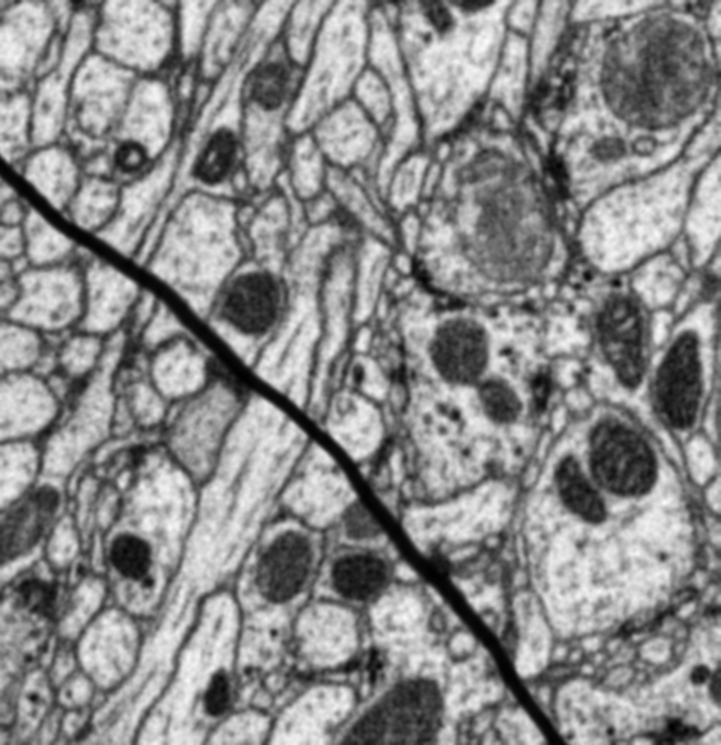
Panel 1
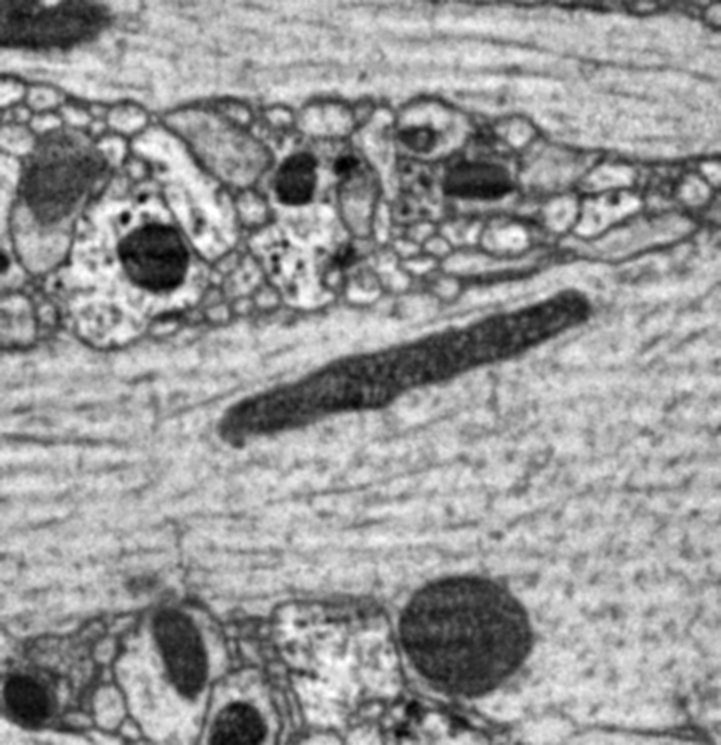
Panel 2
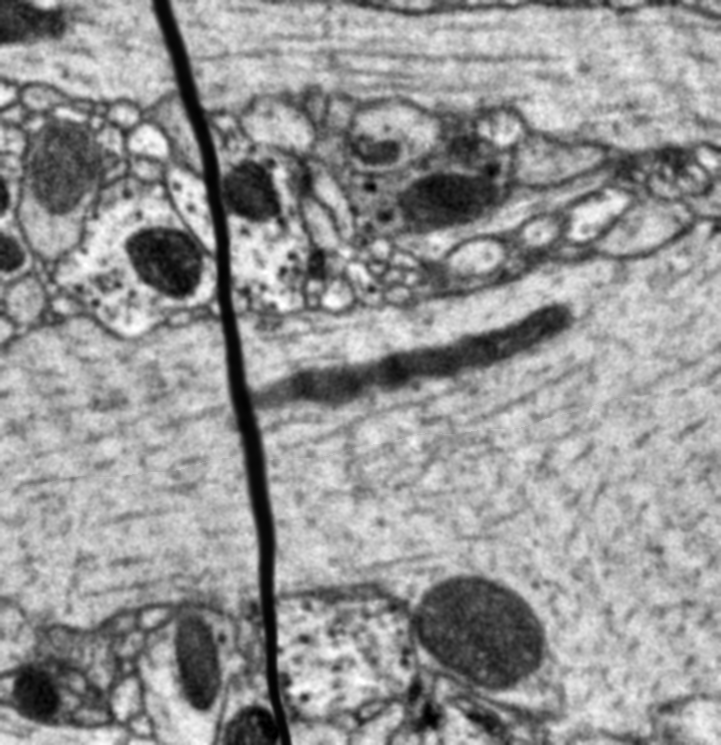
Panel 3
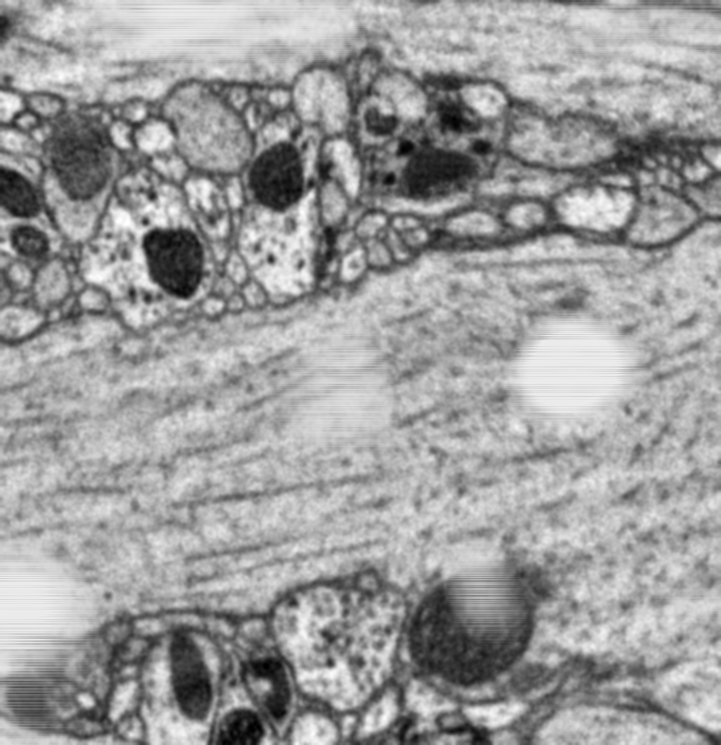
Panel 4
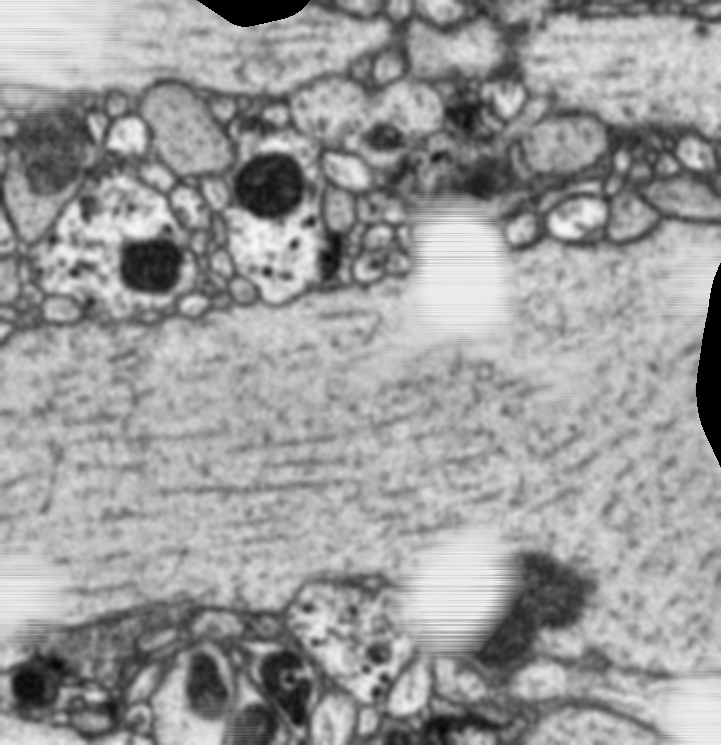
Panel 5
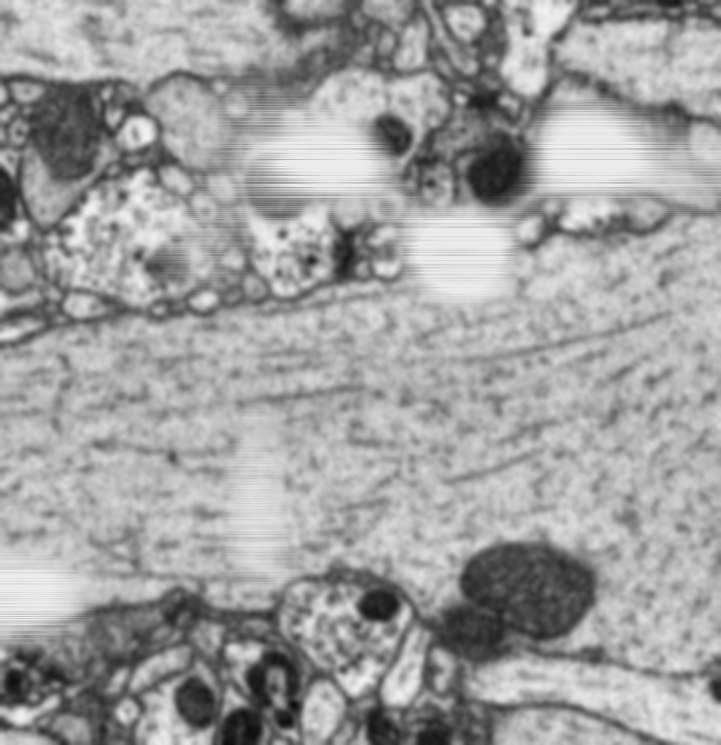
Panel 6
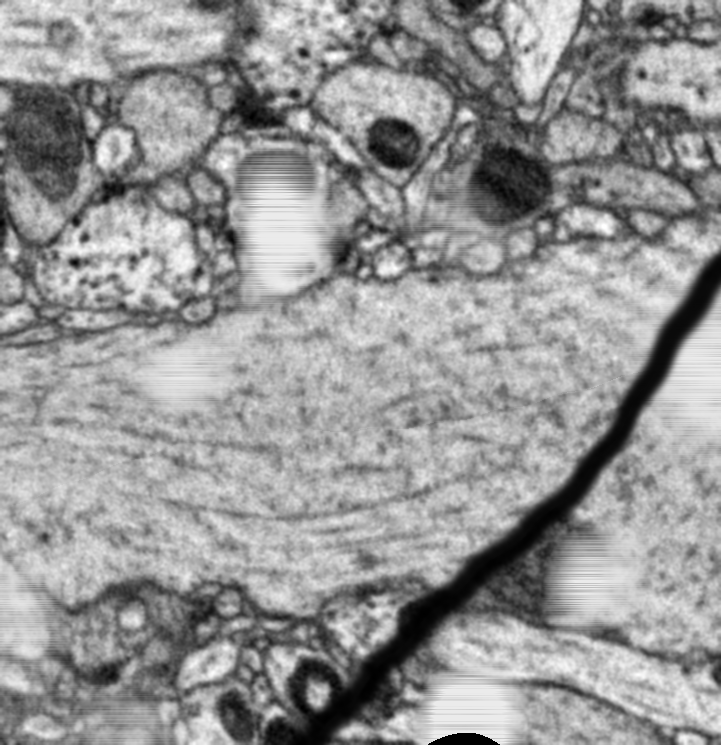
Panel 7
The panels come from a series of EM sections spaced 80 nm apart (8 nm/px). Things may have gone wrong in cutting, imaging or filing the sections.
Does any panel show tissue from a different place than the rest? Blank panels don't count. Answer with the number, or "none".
1

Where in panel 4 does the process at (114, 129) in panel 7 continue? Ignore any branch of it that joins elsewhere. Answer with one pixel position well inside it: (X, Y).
(156, 137)

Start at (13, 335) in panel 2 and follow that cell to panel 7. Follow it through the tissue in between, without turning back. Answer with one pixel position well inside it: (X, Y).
(7, 284)

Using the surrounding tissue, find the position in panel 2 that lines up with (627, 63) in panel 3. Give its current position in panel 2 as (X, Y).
(637, 68)

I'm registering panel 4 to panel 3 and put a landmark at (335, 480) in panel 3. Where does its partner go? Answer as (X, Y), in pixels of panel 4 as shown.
(366, 465)

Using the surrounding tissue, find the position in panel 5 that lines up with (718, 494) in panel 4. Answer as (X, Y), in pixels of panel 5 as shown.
(679, 499)

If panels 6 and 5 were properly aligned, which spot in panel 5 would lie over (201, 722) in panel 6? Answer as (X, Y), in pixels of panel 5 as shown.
(215, 721)

